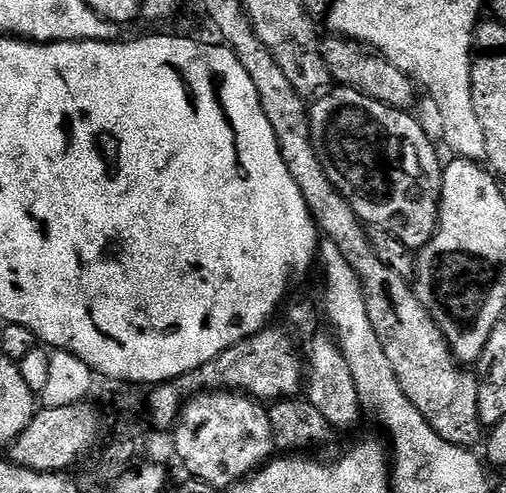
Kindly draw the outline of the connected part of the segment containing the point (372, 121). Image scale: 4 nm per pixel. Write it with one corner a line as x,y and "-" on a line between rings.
337,89
323,93
317,99
319,102
309,107
309,111
315,131
320,132
321,149
329,165
336,171
346,198
363,222
371,227
379,226
392,237
399,238
404,245
421,251
438,231
444,158
438,155
433,140
426,135
425,128
413,118
413,113
392,108
380,100
369,98
367,94
361,94
359,90

